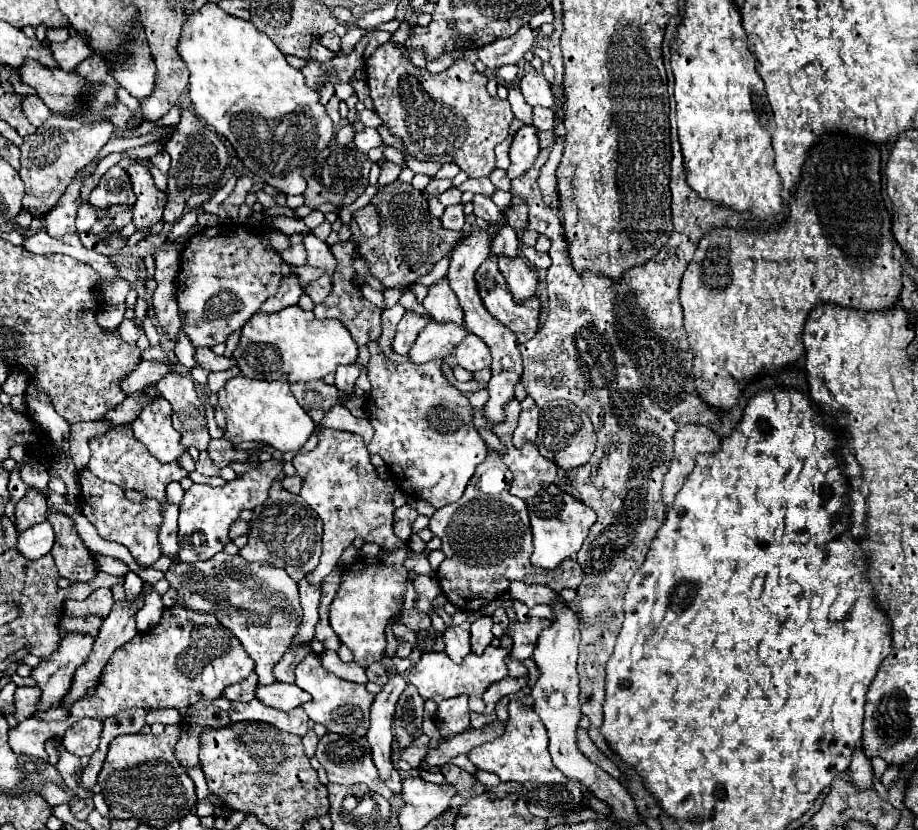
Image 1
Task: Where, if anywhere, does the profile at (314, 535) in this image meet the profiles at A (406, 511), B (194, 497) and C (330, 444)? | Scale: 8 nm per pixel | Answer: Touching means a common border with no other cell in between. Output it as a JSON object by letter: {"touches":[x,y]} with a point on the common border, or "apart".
{"A":"apart","B":{"touches":[266,499]},"C":{"touches":[322,531]}}

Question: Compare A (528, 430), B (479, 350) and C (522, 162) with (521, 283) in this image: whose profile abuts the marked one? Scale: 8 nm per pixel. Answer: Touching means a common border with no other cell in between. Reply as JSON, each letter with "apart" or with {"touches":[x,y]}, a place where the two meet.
{"A":"apart","B":"apart","C":"apart"}

